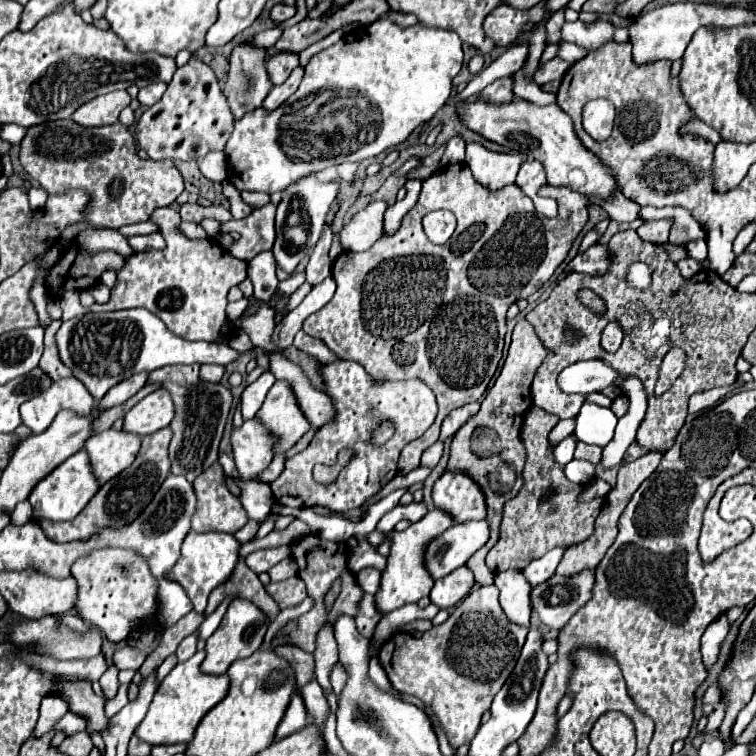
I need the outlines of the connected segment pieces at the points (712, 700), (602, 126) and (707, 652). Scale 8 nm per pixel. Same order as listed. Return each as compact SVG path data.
M714 684L706 690L702 698L702 702L704 704L711 704L713 706L717 706L720 703L721 698L722 690L717 684Z
M596 98L584 104L582 110L582 128L594 140L606 140L612 132L614 122L614 104L606 98Z
M720 616L718 620L714 620L704 636L702 636L702 660L704 660L704 666L710 670L716 660L718 660L718 654L720 654L720 646L724 642L728 634L728 622L726 622L726 616Z

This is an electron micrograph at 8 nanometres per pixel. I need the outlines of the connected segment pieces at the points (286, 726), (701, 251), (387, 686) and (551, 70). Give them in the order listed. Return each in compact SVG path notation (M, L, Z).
M294 694L288 710L286 710L286 716L282 720L282 724L278 726L278 732L276 732L276 738L286 738L288 734L296 732L296 730L302 730L304 726L308 724L308 718L306 718L306 708L304 708L304 702L300 698L300 694Z
M702 238L686 242L684 248L686 248L688 258L694 258L694 260L704 260L704 258L706 258L706 252L708 252L708 250L706 250L706 242L704 242Z
M376 656L370 658L370 672L368 672L368 674L372 676L372 680L374 680L382 690L386 690L386 692L392 694L392 696L398 696L398 692L392 688L390 680L388 680L388 676L386 676L386 672L384 672L384 668L382 668L382 664L380 664L380 660L378 660Z
M556 56L554 60L550 60L550 62L542 64L542 66L538 66L538 68L536 68L536 74L532 76L532 80L542 86L542 84L546 84L546 82L560 80L568 68L570 68L570 64L568 64L566 60L562 60L562 58Z

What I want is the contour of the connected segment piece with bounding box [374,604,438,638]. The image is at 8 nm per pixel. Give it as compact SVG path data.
M406 604L398 610L388 612L380 620L380 624L374 632L374 638L390 638L396 628L400 628L400 626L412 622L412 620L432 620L436 614L438 614L438 608L434 604L430 604L426 608L420 608L418 604Z

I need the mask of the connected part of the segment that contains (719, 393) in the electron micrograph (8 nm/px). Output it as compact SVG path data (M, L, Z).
M736 382L736 384L732 384L732 386L724 386L724 388L718 388L718 390L708 390L708 392L700 392L700 394L694 394L692 398L690 398L690 406L688 406L688 412L690 414L694 414L694 412L698 412L698 410L704 410L704 408L710 408L710 406L714 406L714 404L718 404L728 392L732 392L732 390L736 390L736 388L740 388L742 384L740 382Z

